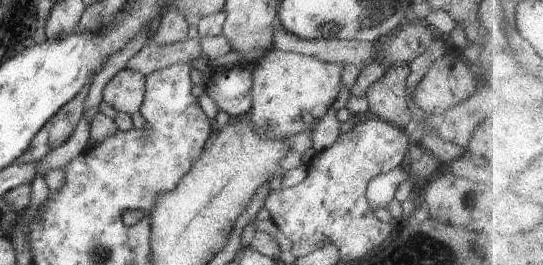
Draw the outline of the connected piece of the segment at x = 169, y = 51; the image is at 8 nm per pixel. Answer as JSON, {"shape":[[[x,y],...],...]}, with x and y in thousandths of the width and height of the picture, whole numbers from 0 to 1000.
{"shape":[[[344,143],[335,158],[322,158],[308,170],[293,170],[285,155],[267,166],[267,177],[254,192],[238,230],[230,257],[241,257],[265,287],[284,268],[311,253],[319,242],[354,245],[355,230],[378,215],[372,196],[368,143]]]}

